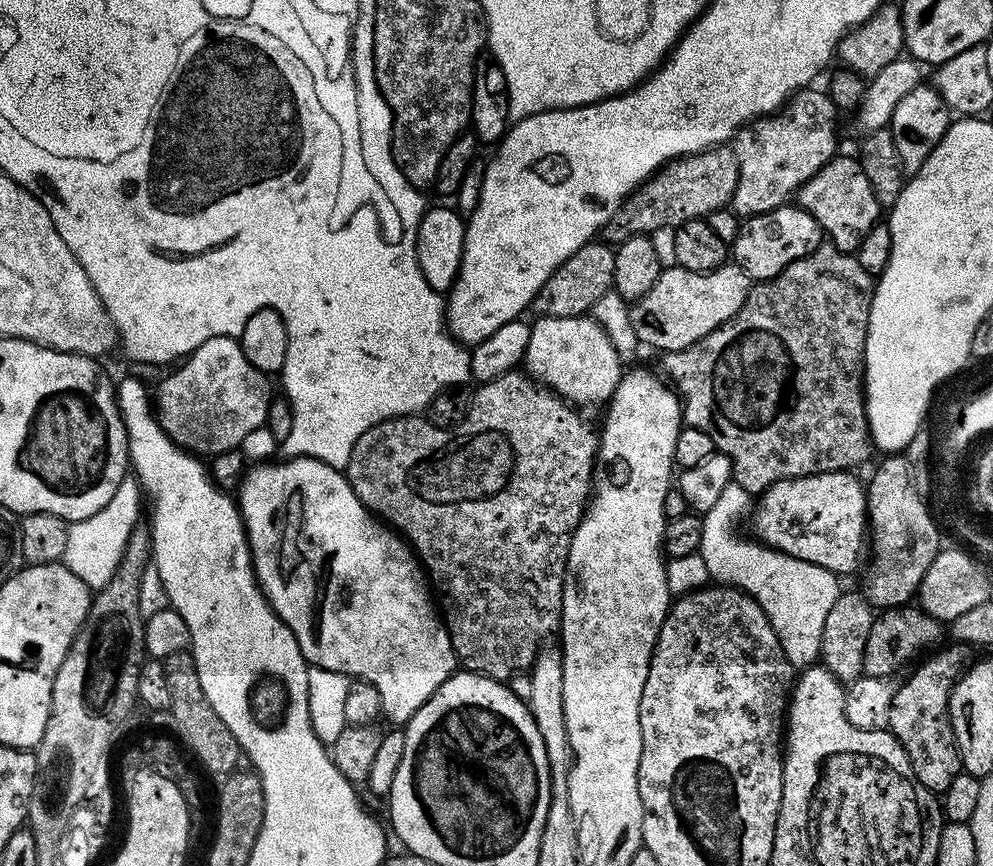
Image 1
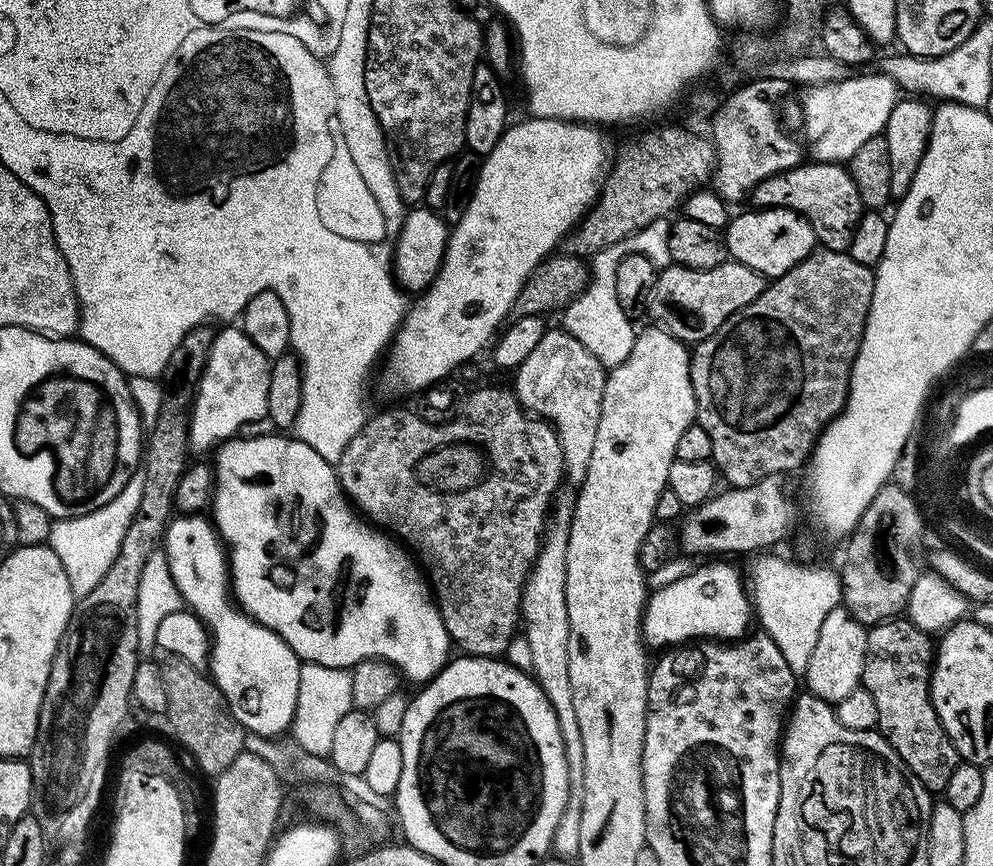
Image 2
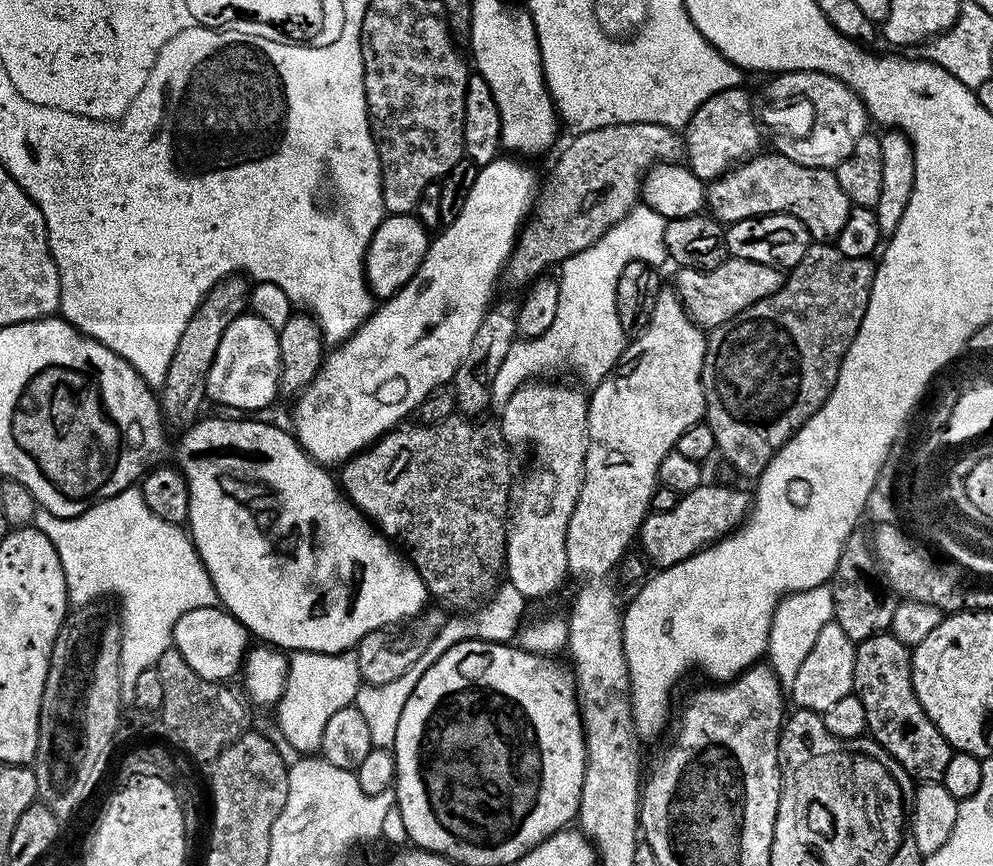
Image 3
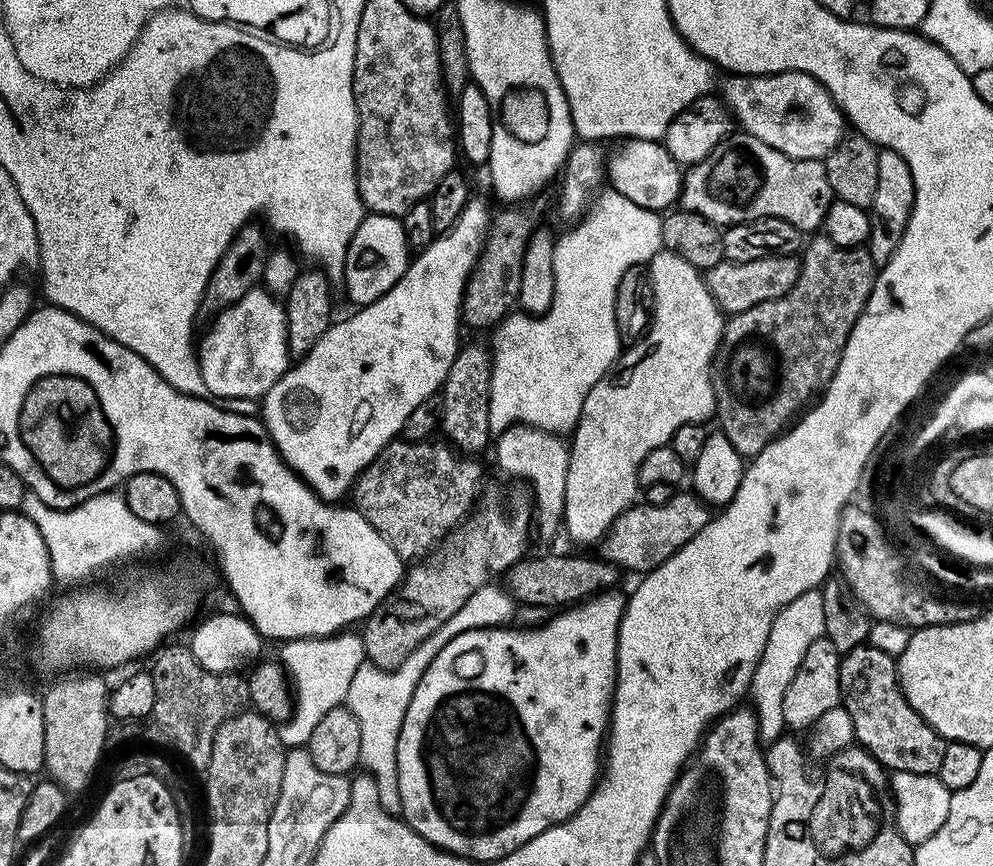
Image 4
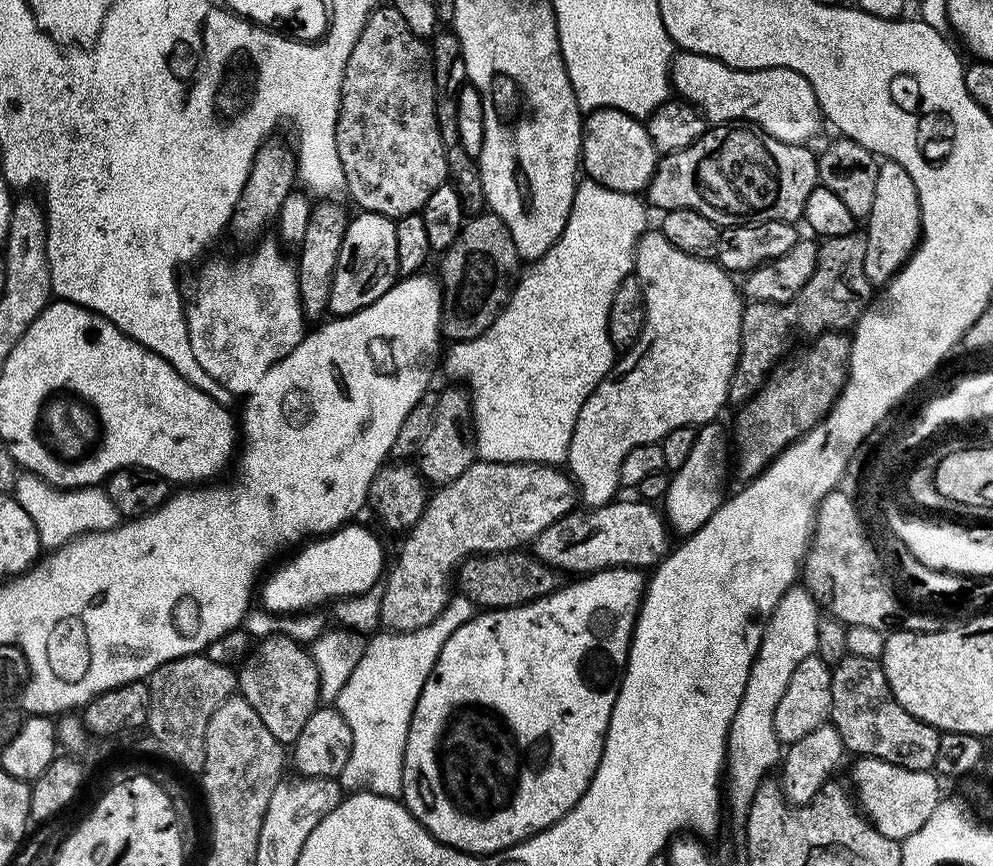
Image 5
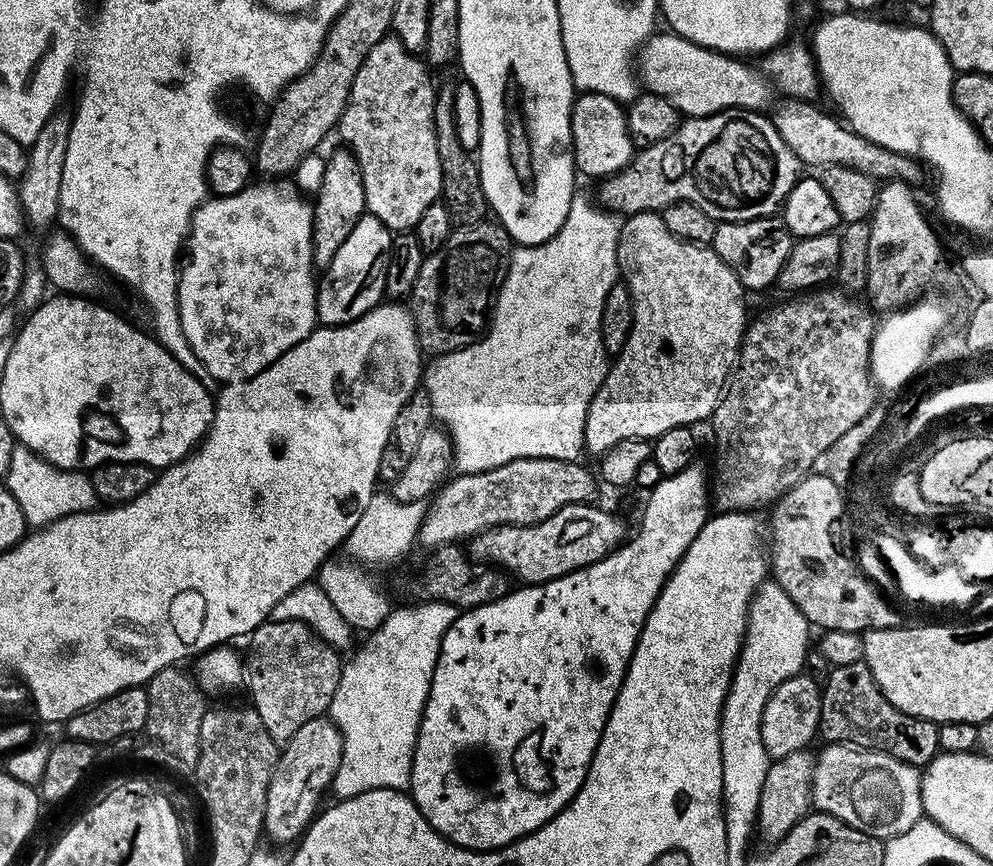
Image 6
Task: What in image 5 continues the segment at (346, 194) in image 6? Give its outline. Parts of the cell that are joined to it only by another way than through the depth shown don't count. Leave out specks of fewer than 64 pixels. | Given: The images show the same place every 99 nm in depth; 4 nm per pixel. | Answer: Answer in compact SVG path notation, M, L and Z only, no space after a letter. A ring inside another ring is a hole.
M320 202L311 209L306 236L298 245L300 257L297 255L294 260L300 305L304 311L304 319L308 322L319 321L319 316L328 312L330 286L334 282L334 270L338 266L338 254L342 250L342 238L348 229L350 212L342 205L332 203L336 202Z

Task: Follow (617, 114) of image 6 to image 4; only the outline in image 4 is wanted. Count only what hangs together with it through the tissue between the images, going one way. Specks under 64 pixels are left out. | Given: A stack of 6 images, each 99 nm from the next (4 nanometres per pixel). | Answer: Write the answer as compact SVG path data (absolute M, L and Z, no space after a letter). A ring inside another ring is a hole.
M628 138L616 152L616 157L609 159L606 164L606 180L610 185L611 191L622 198L630 198L630 202L642 206L651 212L663 213L671 209L680 199L680 189L684 186L684 172L681 165L670 158L670 154L664 149L663 143L658 140L645 140L643 138Z

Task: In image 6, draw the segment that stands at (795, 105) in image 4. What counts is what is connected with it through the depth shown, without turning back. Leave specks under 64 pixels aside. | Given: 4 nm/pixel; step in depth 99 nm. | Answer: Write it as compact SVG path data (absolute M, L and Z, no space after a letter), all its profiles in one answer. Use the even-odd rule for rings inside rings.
M664 30L664 33L659 36L659 34L653 34L648 37L647 40L644 41L640 46L640 50L638 53L638 80L641 85L647 91L653 92L654 94L658 94L662 98L666 98L666 102L670 102L673 108L676 108L681 112L685 117L689 116L709 116L710 114L714 114L715 112L725 112L728 108L747 108L749 110L764 110L764 107L767 106L768 103L771 105L773 103L772 100L772 92L774 93L774 88L771 83L755 67L752 68L750 63L745 62L743 59L734 57L734 56L725 56L722 52L712 52L709 48L703 48L702 46L698 46L694 43L693 40L687 40L686 38L682 38L681 36L673 34L671 31Z

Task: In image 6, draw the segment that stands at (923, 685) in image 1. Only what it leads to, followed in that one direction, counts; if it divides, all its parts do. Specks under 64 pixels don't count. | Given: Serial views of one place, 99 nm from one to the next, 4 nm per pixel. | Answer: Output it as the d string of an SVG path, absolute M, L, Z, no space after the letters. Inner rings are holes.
M863 660L850 662L850 666L832 668L828 677L822 681L820 693L820 730L819 735L833 744L854 744L858 748L871 748L873 752L885 752L907 764L926 766L940 752L938 742L938 726L933 720L923 720L917 716L898 710L882 694L878 682L874 682L874 674L870 666Z

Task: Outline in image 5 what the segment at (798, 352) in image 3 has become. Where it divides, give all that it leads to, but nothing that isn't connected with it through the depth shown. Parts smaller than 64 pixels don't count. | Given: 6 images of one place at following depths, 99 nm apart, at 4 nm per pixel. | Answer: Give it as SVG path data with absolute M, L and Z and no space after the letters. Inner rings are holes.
M859 231L841 236L827 237L819 245L817 265L805 286L798 290L796 297L785 304L749 303L742 314L742 334L740 335L740 357L736 363L736 373L728 387L728 398L733 405L740 406L753 397L764 386L766 377L781 363L780 355L792 336L792 328L805 332L808 338L833 330L848 330L859 320L864 309L874 299L874 285L866 278L866 238Z

